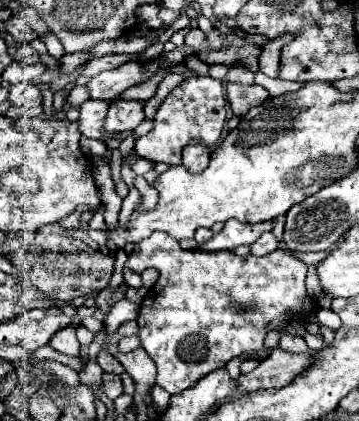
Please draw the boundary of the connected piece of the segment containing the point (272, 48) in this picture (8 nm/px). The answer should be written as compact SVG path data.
M278 37L270 41L268 45L264 45L260 53L260 71L266 73L268 77L278 77L280 51L282 51L282 45L286 45L286 41L290 41L290 37Z

